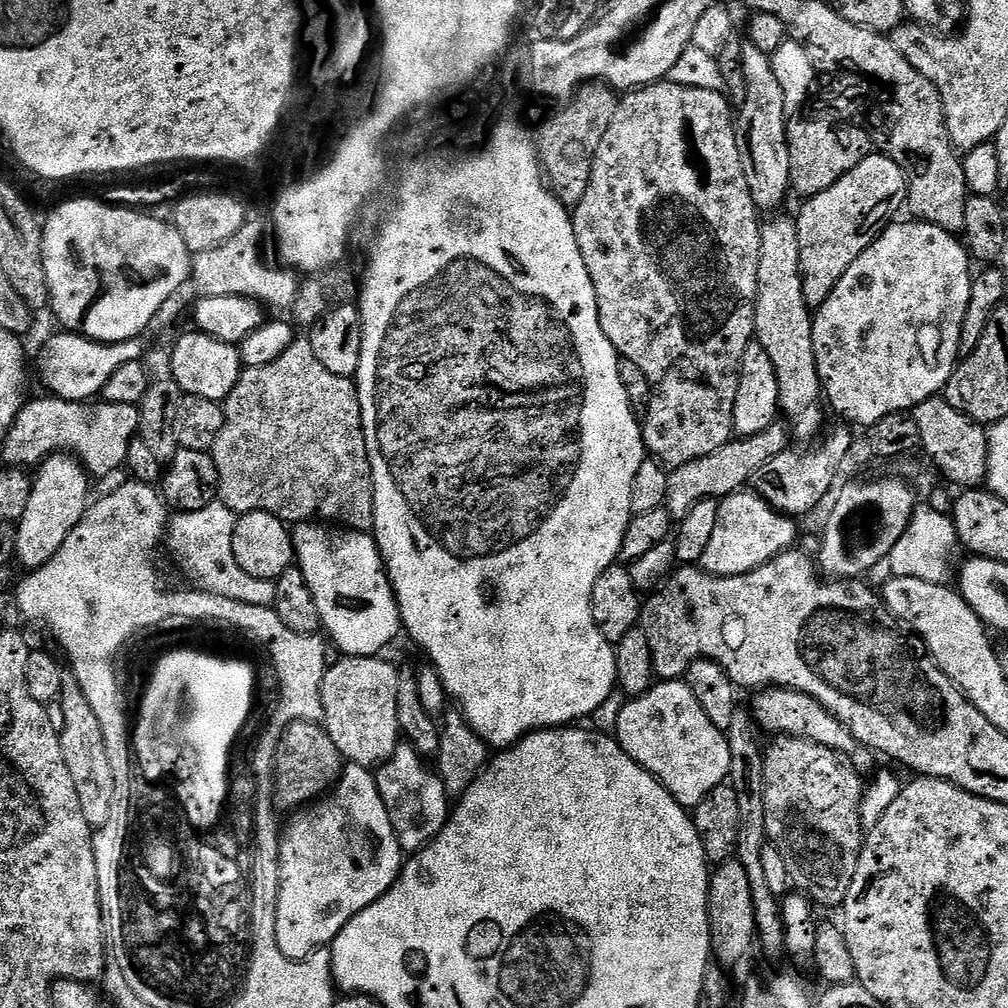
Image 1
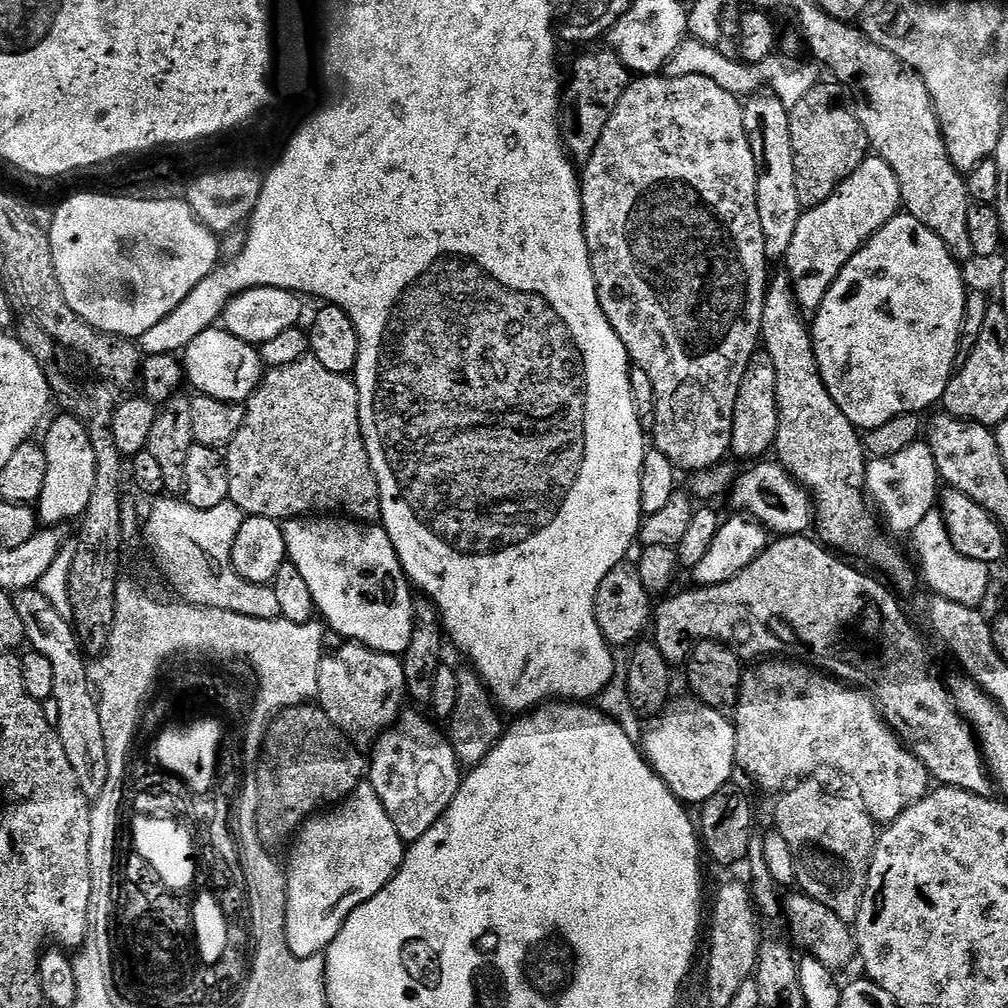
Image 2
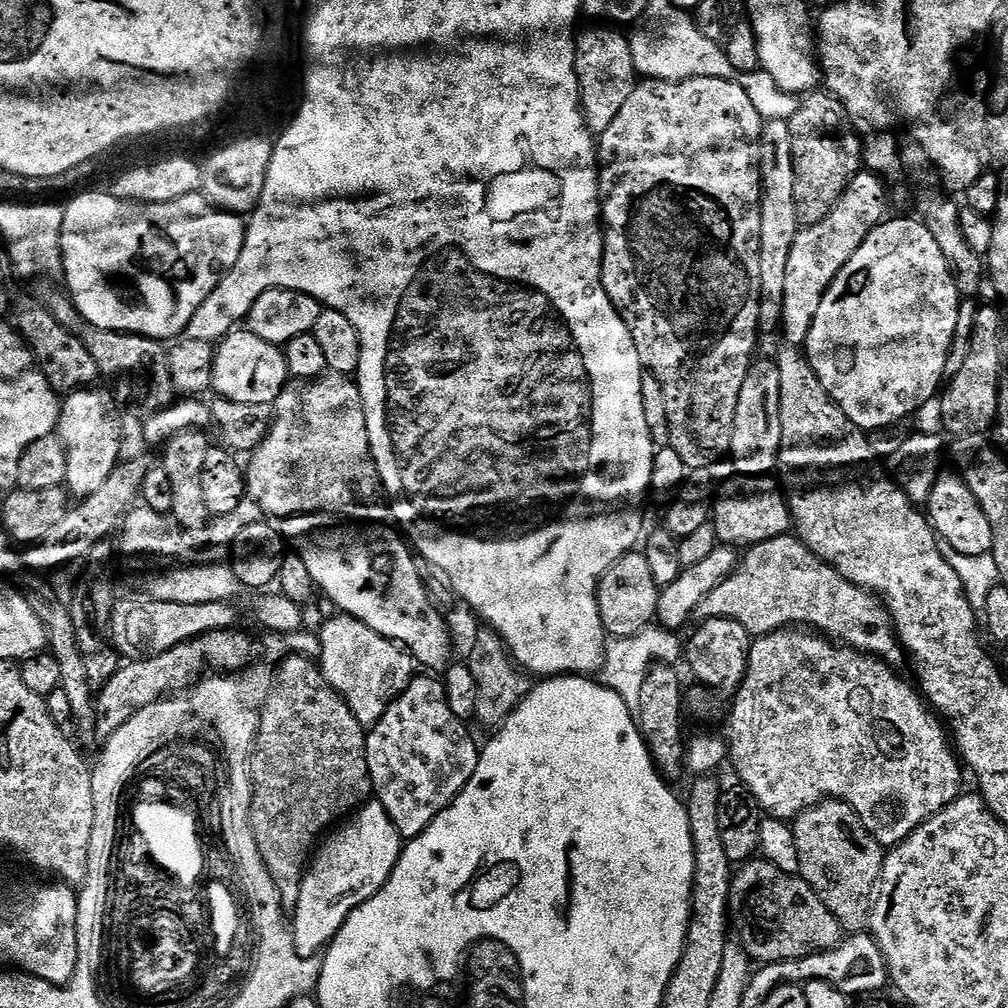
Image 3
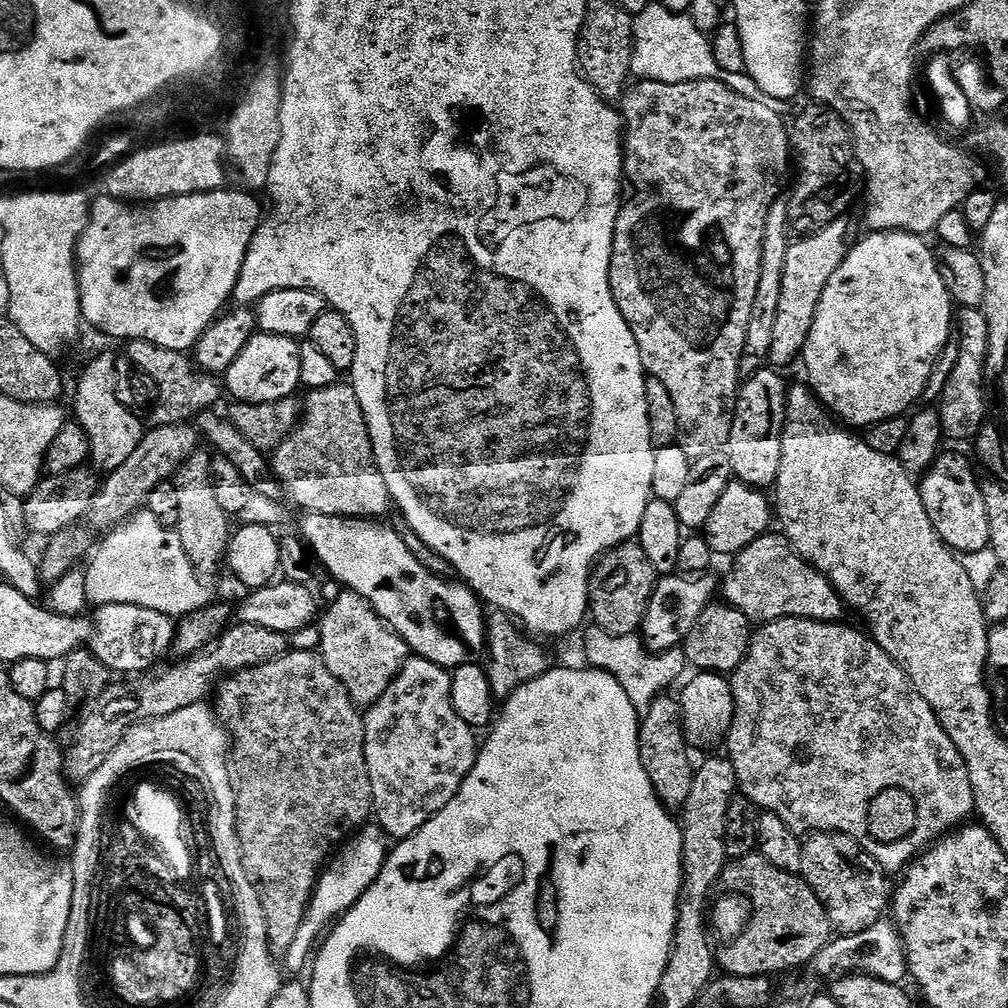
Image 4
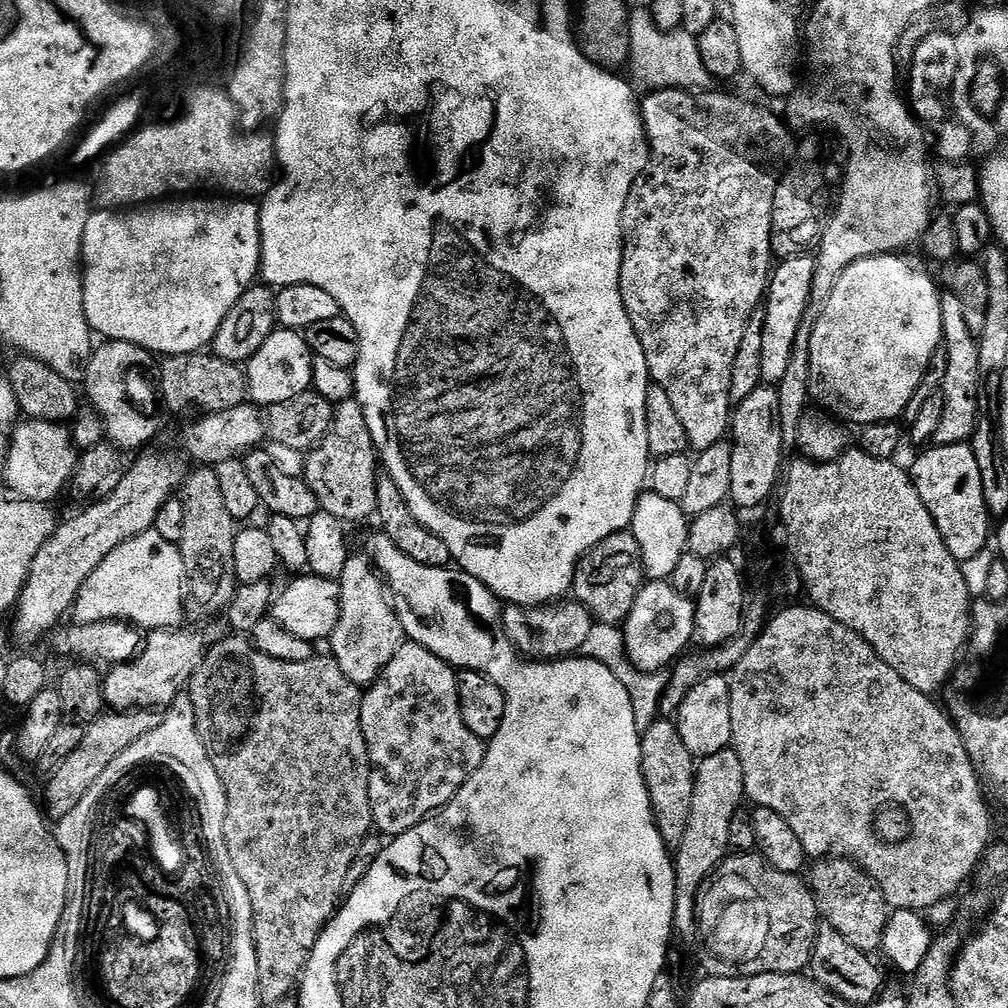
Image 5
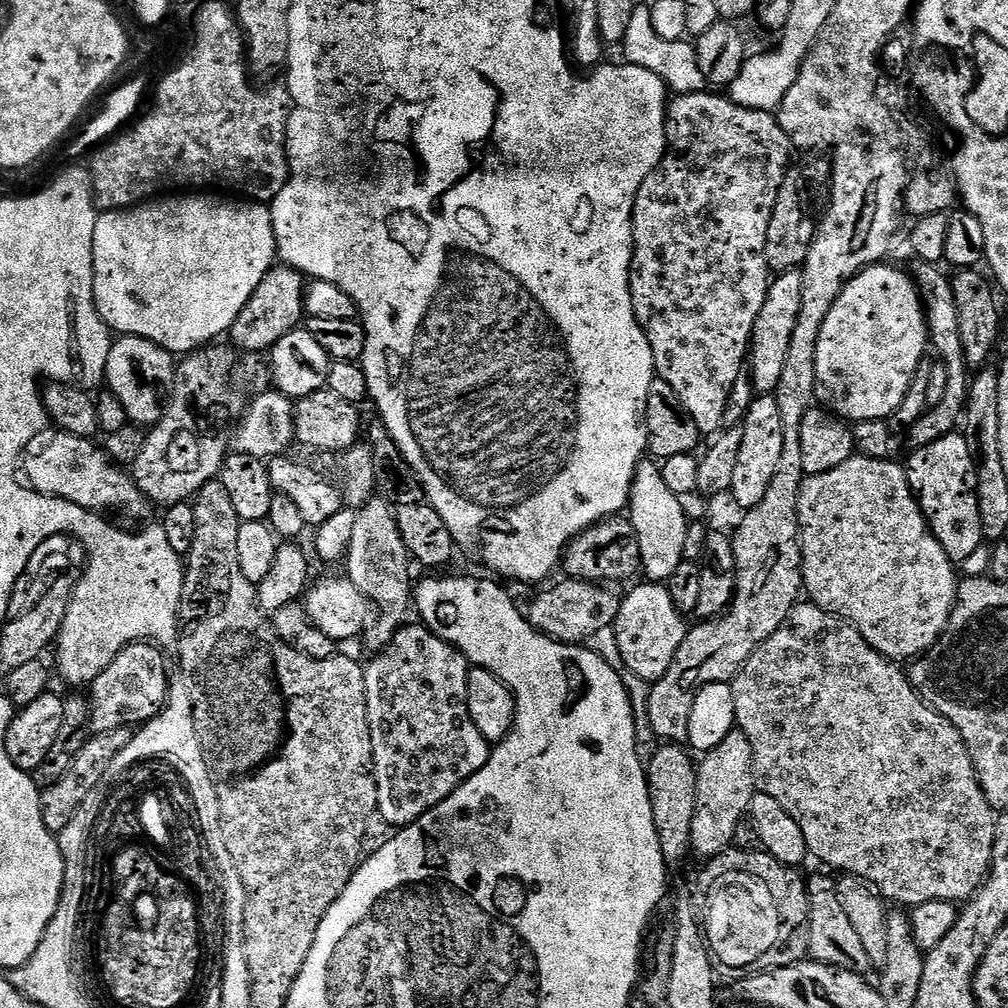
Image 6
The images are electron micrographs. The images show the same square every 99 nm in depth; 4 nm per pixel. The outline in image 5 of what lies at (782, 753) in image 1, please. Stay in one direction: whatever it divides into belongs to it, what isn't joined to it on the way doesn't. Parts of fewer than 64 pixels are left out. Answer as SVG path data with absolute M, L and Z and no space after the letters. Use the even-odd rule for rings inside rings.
M841 856L817 859L811 868L812 895L815 896L816 907L820 909L827 925L838 930L846 938L846 942L850 942L850 946L858 946L858 950L869 954L879 953L890 915L890 909L879 886L854 860L844 860Z

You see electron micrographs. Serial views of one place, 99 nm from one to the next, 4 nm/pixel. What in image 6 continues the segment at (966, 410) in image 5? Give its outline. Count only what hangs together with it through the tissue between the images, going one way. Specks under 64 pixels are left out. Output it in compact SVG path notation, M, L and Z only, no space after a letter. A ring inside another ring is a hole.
M923 262L915 265L910 276L920 294L920 303L924 305L924 321L928 323L928 338L931 351L936 351L939 363L946 366L946 394L938 406L928 408L927 411L914 422L912 428L907 429L906 437L912 443L913 449L930 446L930 442L938 442L938 438L946 438L957 431L962 417L968 407L968 386L970 383L970 369L964 360L962 338L958 335L958 306L954 306L954 290L951 279L943 276L937 265Z

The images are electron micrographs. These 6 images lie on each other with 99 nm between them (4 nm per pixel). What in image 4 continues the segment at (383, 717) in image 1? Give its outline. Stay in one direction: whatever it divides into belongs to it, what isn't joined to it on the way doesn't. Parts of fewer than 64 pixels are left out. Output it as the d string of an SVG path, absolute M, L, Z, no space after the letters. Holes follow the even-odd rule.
M344 590L341 593L325 612L323 609L319 617L321 644L318 652L323 656L330 674L334 674L334 678L338 678L342 686L346 686L354 703L358 706L371 706L378 702L378 698L382 698L382 694L386 694L390 682L394 682L404 663L410 659L410 649L407 642L384 621L384 617L372 609L370 602L366 602L357 592L351 590Z

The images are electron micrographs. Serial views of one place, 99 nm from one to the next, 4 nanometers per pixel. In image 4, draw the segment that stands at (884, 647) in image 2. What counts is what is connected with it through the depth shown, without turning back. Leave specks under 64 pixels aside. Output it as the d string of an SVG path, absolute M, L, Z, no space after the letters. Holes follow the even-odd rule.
M783 534L772 535L758 537L734 556L728 577L722 580L723 603L742 610L742 614L746 614L746 618L756 626L787 616L843 621L846 605L832 583L813 564L807 564Z

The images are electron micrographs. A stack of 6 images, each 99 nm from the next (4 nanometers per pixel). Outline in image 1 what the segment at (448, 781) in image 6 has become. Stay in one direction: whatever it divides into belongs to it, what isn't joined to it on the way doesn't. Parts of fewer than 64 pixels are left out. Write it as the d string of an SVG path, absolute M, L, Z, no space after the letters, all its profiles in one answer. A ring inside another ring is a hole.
M408 742L397 743L394 754L375 773L378 794L386 802L386 814L394 826L401 849L415 854L430 843L448 823L450 797L440 781L439 771L428 769L429 761L416 752Z

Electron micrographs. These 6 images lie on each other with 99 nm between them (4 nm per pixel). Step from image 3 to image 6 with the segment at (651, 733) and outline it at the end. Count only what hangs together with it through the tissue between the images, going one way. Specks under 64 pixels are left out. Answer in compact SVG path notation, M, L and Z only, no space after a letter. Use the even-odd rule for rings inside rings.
M661 745L645 767L655 833L659 850L665 855L672 852L687 853L690 848L690 830L696 805L696 771L693 761L690 762L684 750L679 745Z

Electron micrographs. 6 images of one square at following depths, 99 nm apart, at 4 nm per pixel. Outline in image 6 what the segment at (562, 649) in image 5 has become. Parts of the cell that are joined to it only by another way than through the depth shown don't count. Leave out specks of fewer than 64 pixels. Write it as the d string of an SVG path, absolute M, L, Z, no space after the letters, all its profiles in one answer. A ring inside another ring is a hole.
M571 578L561 581L561 584L554 585L549 592L534 597L532 605L526 608L528 621L541 635L557 640L560 644L584 646L594 634L598 634L598 630L606 630L616 623L621 597L615 596L611 587Z

